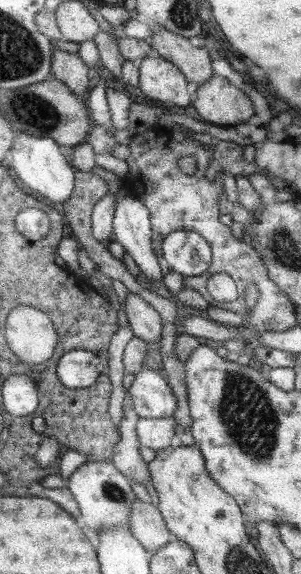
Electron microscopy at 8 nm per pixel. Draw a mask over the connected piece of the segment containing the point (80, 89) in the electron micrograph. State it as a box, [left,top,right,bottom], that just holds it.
[53,46,95,98]

